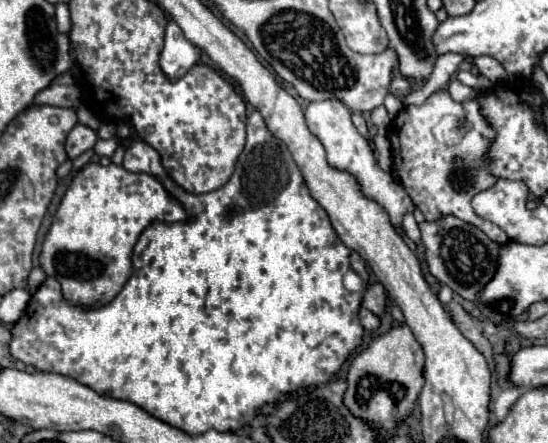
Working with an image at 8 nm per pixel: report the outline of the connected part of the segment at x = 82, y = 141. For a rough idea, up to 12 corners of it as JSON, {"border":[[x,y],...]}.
{"border":[[78,123],[66,139],[68,159],[96,143],[96,131]]}

